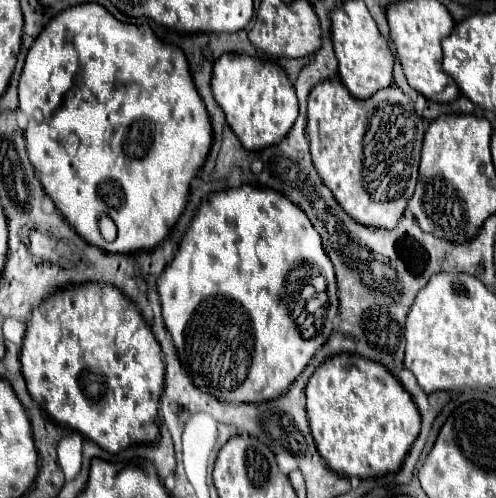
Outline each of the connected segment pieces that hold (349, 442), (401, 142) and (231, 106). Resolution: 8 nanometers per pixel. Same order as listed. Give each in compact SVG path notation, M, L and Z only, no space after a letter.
M336 354L316 368L306 384L306 408L320 456L346 478L398 472L422 420L404 386L382 364L358 354Z
M324 80L308 96L308 140L314 166L322 182L332 190L342 210L356 222L372 228L394 228L402 218L408 200L414 194L418 162L424 140L422 116L416 114L414 102L398 88L390 86L368 100L356 100L338 80Z
M224 54L216 62L212 92L226 114L226 122L246 150L262 150L284 140L298 118L298 100L284 68L248 54Z

